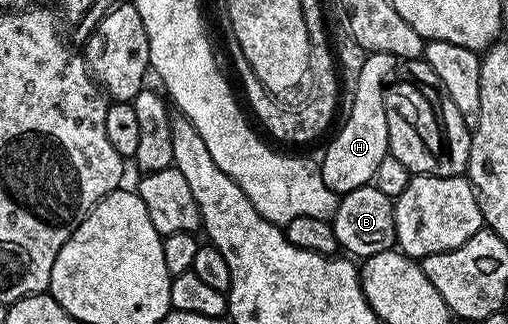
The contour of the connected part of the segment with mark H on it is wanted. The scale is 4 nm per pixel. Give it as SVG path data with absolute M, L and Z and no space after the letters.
M369 52L366 60L358 67L358 76L354 79L354 96L350 99L350 112L338 132L333 132L334 140L326 147L320 158L320 170L324 177L324 185L332 189L338 196L352 193L352 189L369 187L374 182L376 168L384 157L389 155L388 117L384 97L388 80L395 74L399 64L392 53Z

